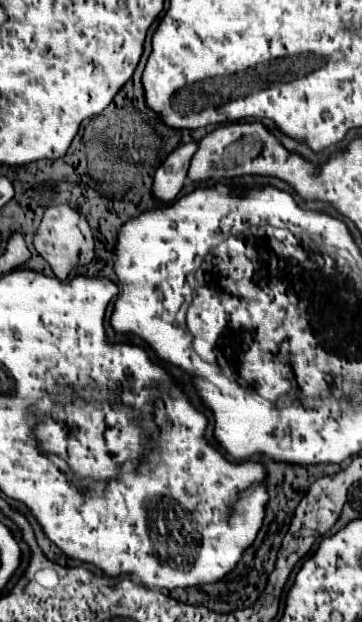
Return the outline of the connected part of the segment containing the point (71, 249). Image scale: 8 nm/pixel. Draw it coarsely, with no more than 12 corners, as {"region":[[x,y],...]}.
{"region":[[46,208],[34,237],[54,275],[68,279],[94,257],[84,215]]}

